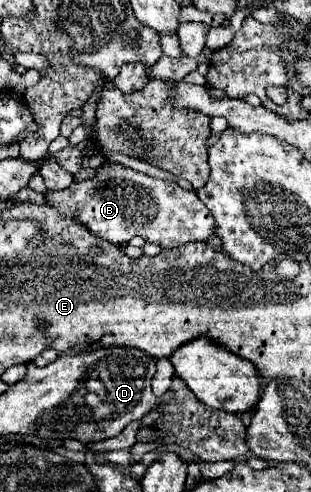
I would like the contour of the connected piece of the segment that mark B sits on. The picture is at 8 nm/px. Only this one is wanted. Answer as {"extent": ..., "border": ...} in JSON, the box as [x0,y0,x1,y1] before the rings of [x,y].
{"extent":[46,165,216,249],"border":[[[124,165],[100,167],[96,177],[74,181],[68,189],[46,195],[46,203],[54,205],[62,215],[80,219],[102,239],[120,245],[140,235],[146,241],[160,243],[164,249],[172,249],[188,241],[208,241],[216,235],[216,223],[194,191],[182,189],[176,181],[152,179]]]}

